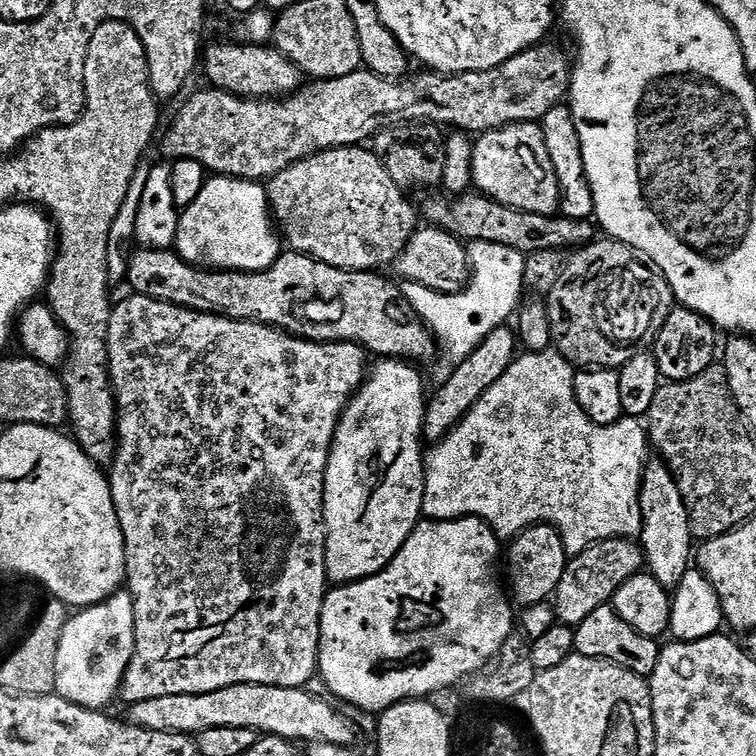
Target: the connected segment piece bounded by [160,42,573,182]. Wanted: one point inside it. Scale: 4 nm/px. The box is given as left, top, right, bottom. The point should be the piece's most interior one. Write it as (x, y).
(229, 135)

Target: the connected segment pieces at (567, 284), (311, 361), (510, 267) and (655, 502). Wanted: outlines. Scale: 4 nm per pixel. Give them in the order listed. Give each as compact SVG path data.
M600 238L573 251L567 257L561 276L554 284L552 292L546 296L546 303L555 351L570 357L576 366L618 370L635 356L635 351L618 346L612 340L654 341L673 310L674 297L672 287L663 275L649 267L631 248L611 238Z
M132 294L132 295L129 295L129 297L130 297L130 298L129 298L129 300L124 300L124 301L122 301L122 302L121 302L121 304L120 304L120 305L118 305L118 306L117 306L117 305L115 305L115 307L113 307L113 308L112 308L112 317L111 317L111 318L110 318L110 330L109 330L109 331L108 331L108 369L109 369L109 370L110 370L110 374L111 374L111 375L112 375L112 390L113 390L113 392L115 392L115 394L116 394L116 435L117 435L117 437L118 437L118 443L117 443L117 446L116 446L116 457L114 457L114 458L113 458L113 459L112 459L112 462L111 462L111 465L110 465L110 483L111 483L111 485L112 485L112 501L113 501L113 502L114 502L114 510L115 510L115 511L116 511L116 513L117 513L117 514L118 514L118 522L119 522L119 523L120 523L120 525L121 525L121 526L122 526L122 538L123 538L123 539L124 539L124 549L125 549L125 550L126 550L126 590L127 590L127 592L128 592L128 593L130 593L130 595L131 595L131 596L132 596L132 601L133 601L133 602L134 602L134 622L135 622L135 623L136 623L136 645L135 645L135 646L134 646L134 654L133 654L133 655L132 655L132 657L131 657L131 658L130 658L130 666L129 666L129 667L128 667L128 669L127 669L127 670L126 670L126 674L125 674L125 675L124 675L124 677L123 677L123 678L122 678L122 682L121 682L121 683L120 683L120 690L119 690L119 693L118 693L118 696L119 696L119 699L120 699L120 700L121 700L121 701L122 701L122 700L123 700L123 699L124 699L124 700L125 700L125 702L126 702L126 703L125 703L125 705L128 705L128 706L131 706L131 705L134 705L134 704L137 704L137 703L138 703L138 702L146 702L146 698L166 698L166 694L210 694L210 693L211 693L211 692L213 692L213 691L214 691L214 690L226 690L226 686L238 686L238 685L239 685L239 684L261 684L261 685L262 685L262 686L282 686L282 687L283 687L283 688L304 688L304 687L305 687L305 686L307 686L307 685L308 685L308 683L310 683L310 681L311 681L311 680L313 680L313 679L314 679L314 677L315 677L315 676L316 676L316 675L317 675L317 672L318 672L318 665L319 665L319 663L320 663L320 615L321 615L321 614L322 614L322 606L323 606L323 605L324 605L324 597L325 597L325 595L326 595L326 593L327 593L327 592L328 592L328 591L329 591L329 588L330 588L330 581L329 581L329 579L328 579L328 571L327 571L327 570L326 570L326 550L325 550L325 549L324 549L324 475L325 475L325 474L326 474L326 466L327 466L327 465L328 465L328 455L329 455L329 454L330 454L330 450L331 450L331 449L332 449L332 439L333 439L333 438L334 438L334 434L335 434L335 433L336 433L336 427L337 427L337 426L338 426L338 422L339 422L339 421L340 421L340 416L341 416L341 414L342 414L342 413L344 413L344 407L345 407L345 406L347 406L347 404L348 404L348 401L349 401L349 400L351 400L351 399L352 399L352 397L353 397L353 396L355 396L355 395L356 395L356 391L358 391L358 389L360 389L360 386L361 386L361 384L363 384L363 383L364 383L364 381L365 381L365 379L366 379L366 373L367 373L367 371L368 371L368 369L369 369L369 367L370 367L370 360L369 360L369 357L368 357L368 356L367 356L367 355L366 355L366 353L365 353L365 351L364 351L364 349L363 349L363 348L361 348L361 347L360 347L360 345L359 345L359 344L315 344L315 342L313 342L313 340L302 340L302 339L300 339L300 337L299 337L299 336L289 336L289 335L288 335L288 333L286 333L286 332L282 332L282 331L280 331L280 329L278 329L278 328L272 328L272 327L270 327L270 325L269 325L269 324L255 324L255 323L254 323L254 322L246 322L246 321L245 321L245 320L227 320L227 319L226 319L226 317L224 317L224 316L211 316L211 315L210 315L210 314L206 314L206 313L205 313L205 312L191 312L191 311L190 311L190 309L188 309L188 308L179 308L179 307L178 307L178 306L174 306L174 305L173 305L173 304L167 304L167 303L166 303L166 302L158 302L158 301L157 301L157 300L155 300L155 299L154 299L154 298L146 298L146 297L145 297L145 296L137 296L137 295L135 295L135 294Z
M472 242L467 245L471 275L461 292L455 294L429 294L424 290L407 293L408 305L436 338L438 359L432 376L435 383L446 383L459 364L475 351L495 328L507 325L515 317L525 295L525 253L510 250L510 246L490 242Z
M652 458L644 465L644 476L640 479L640 535L638 543L644 550L644 562L647 575L659 582L667 590L675 590L678 582L686 578L690 565L694 560L694 537L690 530L686 502L682 502L682 494L678 490L678 482L667 464L659 458Z

